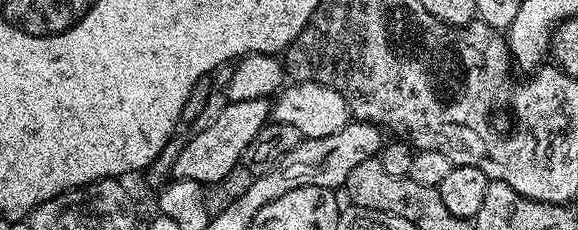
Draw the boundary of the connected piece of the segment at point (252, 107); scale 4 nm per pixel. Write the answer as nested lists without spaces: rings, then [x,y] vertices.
[[[271,99],[230,102],[222,110],[221,117],[209,129],[192,134],[184,142],[177,161],[173,163],[172,176],[185,181],[197,181],[204,185],[221,181],[221,177],[225,177],[225,173],[240,166],[249,141],[253,141],[253,137],[257,137],[257,133],[261,133],[261,129],[272,118],[272,115]]]

